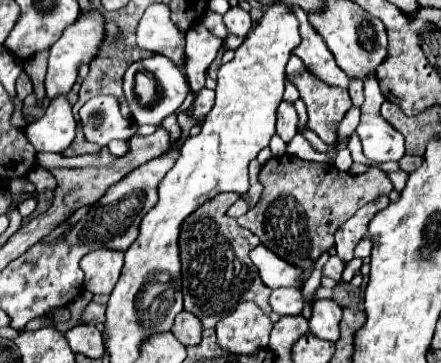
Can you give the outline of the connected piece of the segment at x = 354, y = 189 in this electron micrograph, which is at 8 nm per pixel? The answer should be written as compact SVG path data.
M281 155L281 157L271 157L263 169L259 171L259 181L263 185L263 195L257 201L255 207L251 207L245 215L241 215L237 219L237 223L249 231L253 231L261 243L271 249L273 253L277 253L279 257L283 257L285 261L299 265L303 269L307 269L315 259L319 259L319 255L323 251L329 251L333 247L333 233L349 219L353 217L353 213L363 207L365 203L391 193L393 185L387 177L385 171L381 171L379 167L371 167L367 173L363 175L351 175L347 171L339 171L335 165L329 163L315 163L315 161L303 161L299 157L291 157L291 155Z

